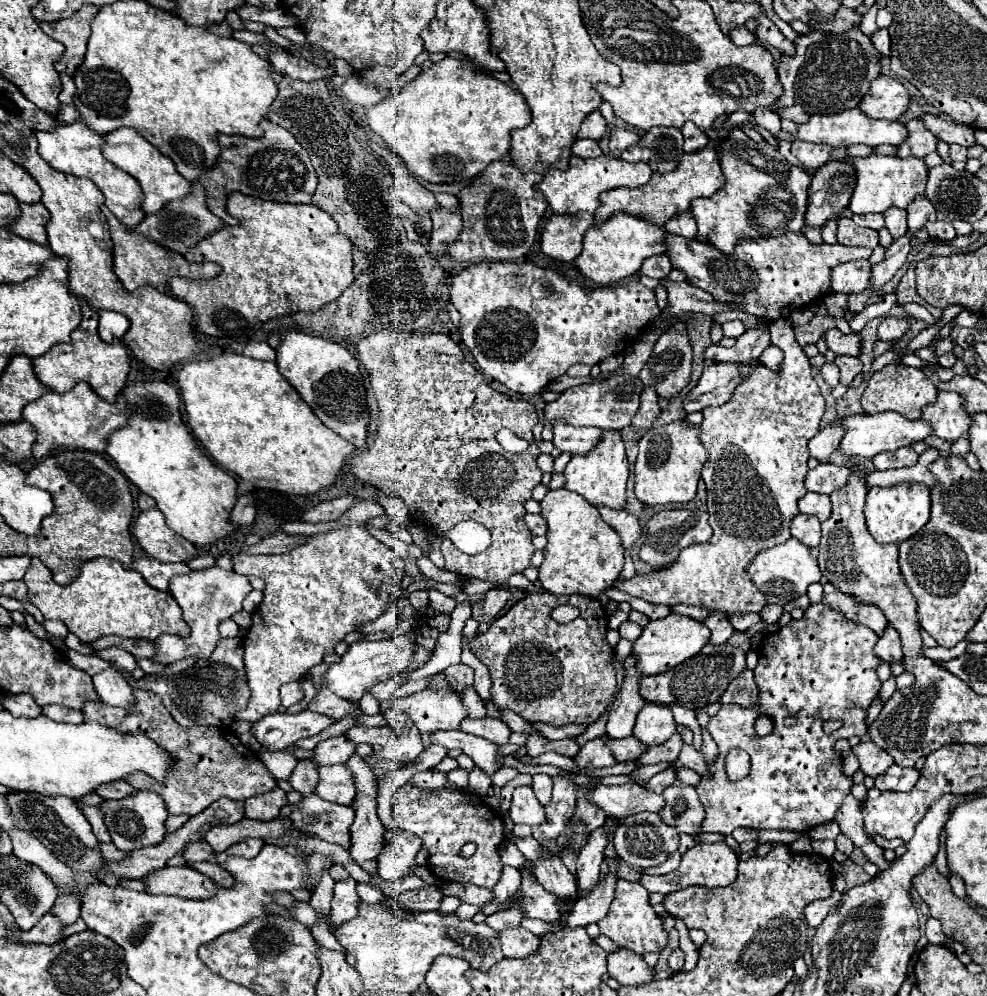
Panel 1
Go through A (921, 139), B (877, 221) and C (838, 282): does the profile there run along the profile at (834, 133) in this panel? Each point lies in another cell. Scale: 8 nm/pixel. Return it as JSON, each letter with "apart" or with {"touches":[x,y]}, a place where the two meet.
{"A":{"touches":[905,136]},"B":"apart","C":"apart"}

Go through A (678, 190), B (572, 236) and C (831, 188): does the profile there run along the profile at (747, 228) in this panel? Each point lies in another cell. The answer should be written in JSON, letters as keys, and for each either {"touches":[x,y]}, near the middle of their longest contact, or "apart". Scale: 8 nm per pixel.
{"A":{"touches":[721,173]},"B":"apart","C":{"touches":[807,199]}}

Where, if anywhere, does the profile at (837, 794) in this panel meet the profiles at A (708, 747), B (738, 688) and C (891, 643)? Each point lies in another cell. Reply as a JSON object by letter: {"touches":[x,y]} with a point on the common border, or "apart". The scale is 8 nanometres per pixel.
{"A":{"touches":[713,741]},"B":{"touches":[757,698]},"C":{"touches":[874,651]}}

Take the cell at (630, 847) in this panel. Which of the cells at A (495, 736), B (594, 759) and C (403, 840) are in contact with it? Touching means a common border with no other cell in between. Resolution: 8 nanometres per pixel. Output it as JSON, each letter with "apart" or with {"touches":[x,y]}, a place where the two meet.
{"A":"apart","B":"apart","C":"apart"}

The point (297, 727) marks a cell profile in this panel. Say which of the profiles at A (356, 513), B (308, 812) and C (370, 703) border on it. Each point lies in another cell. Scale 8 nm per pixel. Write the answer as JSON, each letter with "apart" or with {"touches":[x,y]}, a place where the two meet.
{"A":{"touches":[263,716]},"B":"apart","C":"apart"}

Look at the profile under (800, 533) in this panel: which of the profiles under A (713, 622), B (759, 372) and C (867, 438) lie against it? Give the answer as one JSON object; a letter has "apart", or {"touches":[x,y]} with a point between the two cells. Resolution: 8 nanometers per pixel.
{"A":"apart","B":{"touches":[789,524]},"C":"apart"}

